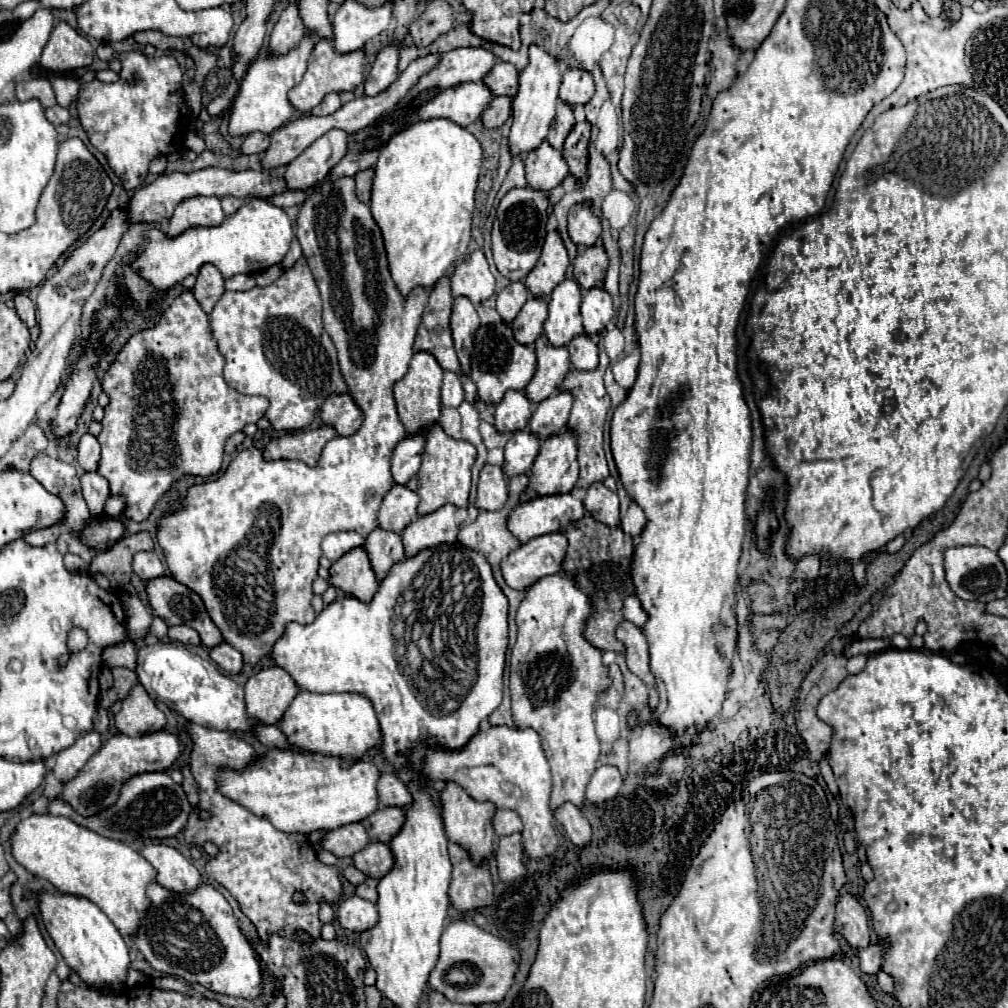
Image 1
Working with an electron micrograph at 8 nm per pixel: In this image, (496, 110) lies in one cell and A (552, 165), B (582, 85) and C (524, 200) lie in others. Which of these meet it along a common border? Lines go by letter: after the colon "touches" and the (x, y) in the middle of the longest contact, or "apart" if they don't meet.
A: apart
B: apart
C: apart

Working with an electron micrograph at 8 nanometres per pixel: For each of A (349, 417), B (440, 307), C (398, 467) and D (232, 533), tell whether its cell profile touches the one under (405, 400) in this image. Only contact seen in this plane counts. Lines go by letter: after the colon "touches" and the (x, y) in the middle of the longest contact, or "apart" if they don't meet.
A: apart
B: touches (433, 355)
C: touches (416, 432)
D: touches (394, 395)

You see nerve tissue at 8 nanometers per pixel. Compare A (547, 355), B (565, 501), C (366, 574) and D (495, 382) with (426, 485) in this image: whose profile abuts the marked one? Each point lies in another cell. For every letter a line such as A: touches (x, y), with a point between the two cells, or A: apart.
A: apart
B: apart
C: apart
D: apart

